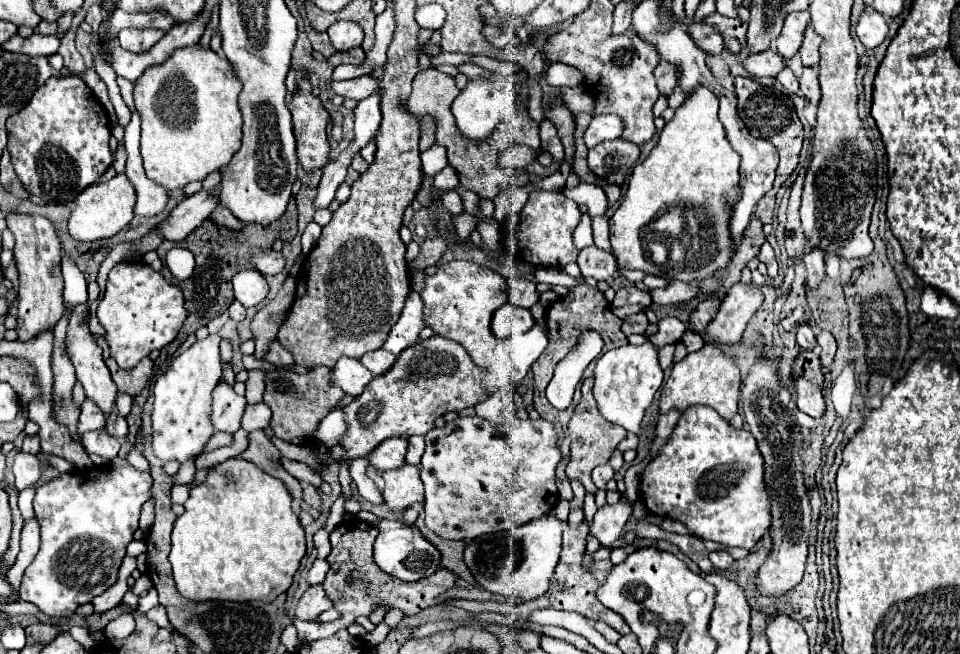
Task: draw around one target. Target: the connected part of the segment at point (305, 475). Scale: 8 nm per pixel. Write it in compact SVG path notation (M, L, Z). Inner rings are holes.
M281 457L281 463L283 463L285 471L289 471L295 479L307 481L307 483L311 483L313 487L321 487L323 477L321 477L319 473L315 473L315 471L311 469L311 465L299 463L299 461L293 461L293 459L287 459L287 457Z

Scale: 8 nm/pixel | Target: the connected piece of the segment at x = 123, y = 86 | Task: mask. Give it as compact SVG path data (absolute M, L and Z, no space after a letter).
M118 76L116 80L119 85L123 100L125 101L126 105L129 107L130 111L134 113L136 110L133 100L134 83L120 76Z

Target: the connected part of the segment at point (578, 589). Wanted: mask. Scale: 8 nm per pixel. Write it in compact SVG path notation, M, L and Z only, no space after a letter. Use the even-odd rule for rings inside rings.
M571 525L565 527L563 531L563 549L561 549L561 557L559 557L559 563L555 567L555 575L551 579L551 585L545 593L545 597L549 599L551 607L555 609L563 609L563 611L577 611L585 617L591 617L591 619L601 619L605 621L607 625L611 625L615 631L619 631L621 635L627 635L629 633L629 625L625 623L625 619L621 619L621 615L617 615L615 611L609 611L595 595L595 591L601 587L601 583L593 577L591 571L587 571L583 567L583 555L585 555L585 537L587 537L587 531L589 527L583 525L573 529Z

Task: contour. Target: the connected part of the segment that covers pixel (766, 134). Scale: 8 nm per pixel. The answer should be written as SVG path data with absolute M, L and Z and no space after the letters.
M737 77L735 79L735 95L737 95L737 107L739 107L739 117L743 119L743 123L751 129L753 137L761 137L765 141L771 141L777 151L779 151L779 167L777 167L777 179L773 189L759 201L757 209L755 209L755 219L759 219L761 223L773 223L773 215L775 215L775 193L777 189L787 181L787 177L793 173L793 169L799 163L799 153L801 153L801 145L803 145L803 125L795 113L793 101L789 95L781 93L775 87L765 87L759 85L757 81L749 79L749 77Z

